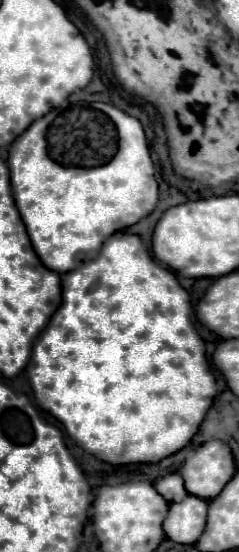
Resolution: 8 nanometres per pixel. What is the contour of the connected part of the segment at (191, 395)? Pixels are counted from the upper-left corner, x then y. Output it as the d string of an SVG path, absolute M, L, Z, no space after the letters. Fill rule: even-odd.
M124 231L114 233L104 243L98 259L82 265L76 271L64 273L64 279L62 279L62 307L52 315L48 327L36 339L30 363L26 367L26 373L30 377L30 383L32 383L32 389L34 389L38 405L42 409L50 411L58 421L62 421L66 433L74 441L78 441L78 445L82 445L90 455L94 455L94 457L98 457L102 461L108 461L108 463L116 463L116 465L158 463L160 459L180 451L194 437L194 433L198 431L204 415L208 413L208 409L212 407L212 403L214 403L214 399L218 395L214 373L210 373L210 369L208 369L204 341L202 341L202 337L198 335L198 331L196 331L196 327L192 323L190 293L178 283L178 279L166 267L162 267L160 263L156 263L152 259L152 255L146 249L146 245L144 245L140 235L130 235L130 233L124 233ZM94 283L98 283L98 289L90 291L90 287Z

